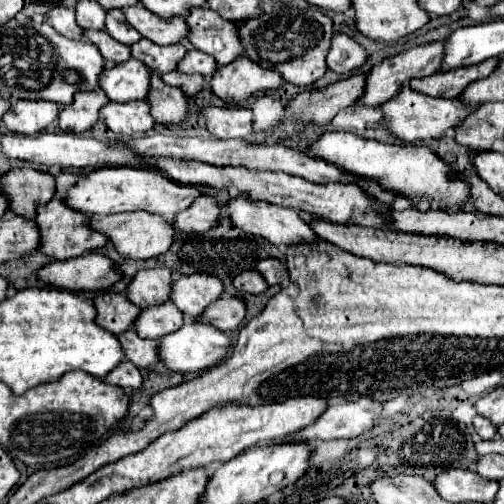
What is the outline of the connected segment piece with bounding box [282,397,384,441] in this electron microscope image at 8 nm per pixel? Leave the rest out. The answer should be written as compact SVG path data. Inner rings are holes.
M360 397L350 403L336 403L318 417L312 425L302 429L296 435L288 435L282 441L328 441L328 439L352 439L370 431L382 419L382 401Z

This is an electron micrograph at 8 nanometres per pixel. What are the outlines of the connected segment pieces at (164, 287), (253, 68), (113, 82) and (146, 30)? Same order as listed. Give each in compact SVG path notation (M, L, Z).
M154 267L138 271L126 287L126 299L134 301L140 309L148 305L158 305L170 299L170 285L172 285L172 271L168 267Z
M236 57L232 63L216 69L212 75L212 93L228 105L246 101L252 93L276 89L284 81L278 71L264 69L248 57Z
M130 57L122 65L104 69L98 81L100 81L100 89L108 95L110 101L124 103L124 101L146 97L150 87L148 75L150 75L150 69Z
M140 3L134 7L122 9L126 21L130 27L134 27L142 37L154 41L156 45L172 45L172 43L184 43L188 25L182 17L170 17L162 19L154 13L150 13Z

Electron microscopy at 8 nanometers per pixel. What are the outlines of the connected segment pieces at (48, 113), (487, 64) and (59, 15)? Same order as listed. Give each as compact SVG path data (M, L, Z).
M18 99L4 113L2 121L8 131L20 133L20 135L36 135L58 117L58 111L60 107L54 105L54 101Z
M492 57L490 61L482 61L478 65L470 65L470 69L462 67L462 69L450 69L450 73L434 73L422 79L410 79L410 87L414 91L420 91L424 95L430 97L458 97L462 93L462 89L476 81L476 79L484 79L488 77L498 65L498 57Z
M68 7L52 9L48 13L48 19L50 19L50 25L60 35L64 35L68 39L82 39L82 29L76 25L76 19L74 19L74 9L68 9Z

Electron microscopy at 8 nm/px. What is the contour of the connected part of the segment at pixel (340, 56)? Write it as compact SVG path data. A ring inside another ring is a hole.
M336 33L332 37L330 51L326 55L326 65L334 73L348 75L350 71L358 69L366 61L366 51L348 35Z

